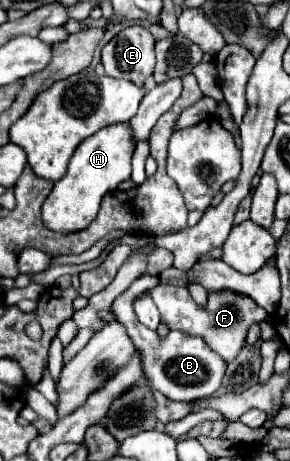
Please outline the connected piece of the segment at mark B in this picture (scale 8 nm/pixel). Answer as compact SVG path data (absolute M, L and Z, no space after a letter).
M142 275L124 291L124 295L118 295L112 303L112 309L114 309L118 321L124 313L124 325L126 325L136 349L140 349L144 377L150 381L150 385L156 391L160 391L164 397L168 397L172 401L196 401L200 397L210 397L220 387L222 375L226 371L226 363L220 357L216 357L216 353L212 353L208 349L208 345L204 345L204 341L200 341L200 337L190 337L180 331L170 331L166 337L160 337L158 331L144 327L136 319L132 303L138 297L138 293L146 291L154 283L156 283L154 275L146 275L146 277Z

